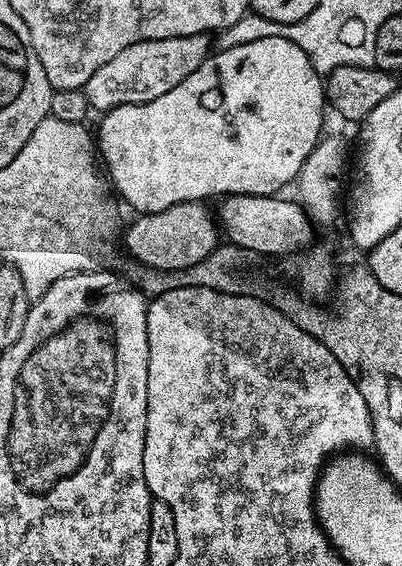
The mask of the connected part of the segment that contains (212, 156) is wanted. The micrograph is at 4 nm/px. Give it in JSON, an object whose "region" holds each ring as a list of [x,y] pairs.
{"region":[[[282,36],[263,37],[255,41],[237,43],[231,49],[214,50],[209,58],[201,62],[199,69],[195,69],[195,73],[191,73],[186,79],[179,81],[179,85],[175,85],[175,89],[163,93],[161,97],[155,97],[146,103],[120,103],[117,107],[112,107],[111,110],[104,112],[100,116],[101,128],[97,131],[95,147],[99,152],[99,159],[103,167],[103,162],[105,162],[106,168],[104,167],[104,170],[107,172],[107,179],[112,190],[118,196],[121,194],[134,207],[134,212],[150,215],[151,213],[159,213],[163,209],[171,209],[180,203],[209,201],[212,195],[217,195],[216,197],[277,195],[280,192],[280,187],[285,187],[288,183],[290,186],[296,180],[298,173],[301,172],[301,166],[305,163],[305,158],[313,152],[317,140],[322,138],[321,114],[324,111],[327,111],[327,100],[323,79],[313,68],[313,63],[307,53]]]}

